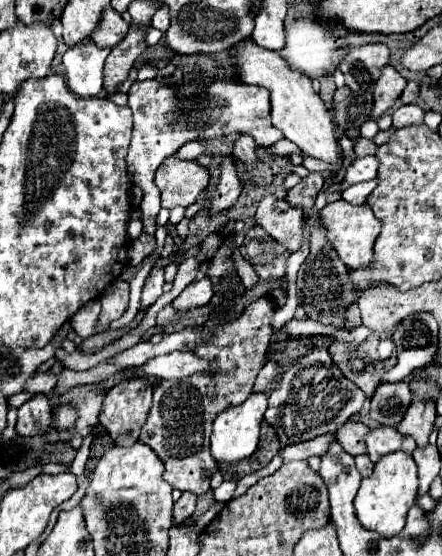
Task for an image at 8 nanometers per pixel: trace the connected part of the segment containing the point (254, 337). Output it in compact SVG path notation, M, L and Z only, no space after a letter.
M269 297L253 301L245 311L217 325L211 337L205 335L205 325L193 325L197 335L193 353L209 361L205 373L195 373L193 377L183 377L177 381L161 381L153 391L153 407L141 429L141 441L147 443L159 459L165 463L163 479L179 491L189 491L193 495L203 495L209 491L209 479L217 471L217 461L209 453L209 435L213 419L227 407L243 403L251 391L253 381L267 361L267 347L273 335L271 317L275 305Z

